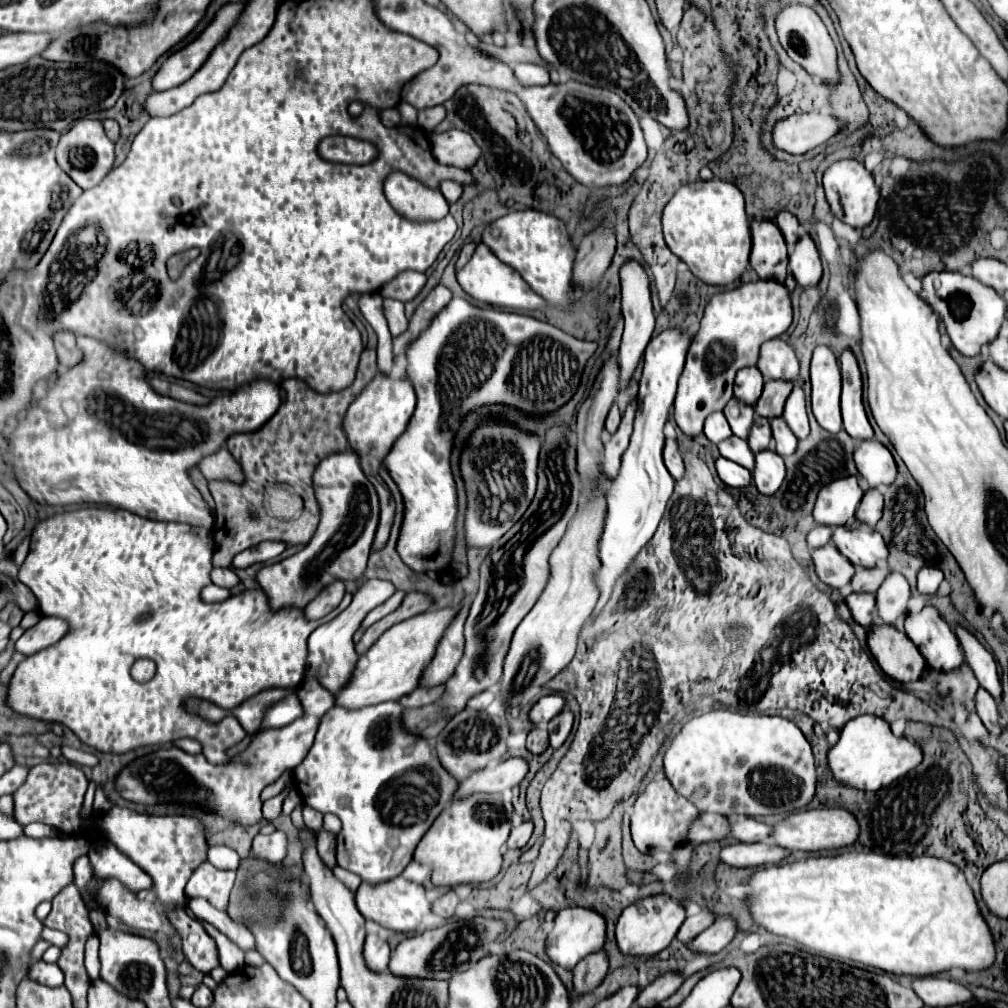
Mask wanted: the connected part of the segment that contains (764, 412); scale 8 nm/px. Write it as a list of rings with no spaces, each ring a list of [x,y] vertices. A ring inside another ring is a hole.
[[[766,381],[762,397],[756,403],[756,413],[768,419],[780,417],[792,387],[794,387],[792,381]]]

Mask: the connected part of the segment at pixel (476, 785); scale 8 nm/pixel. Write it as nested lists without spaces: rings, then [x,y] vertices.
[[[510,757],[500,763],[492,763],[482,771],[476,771],[472,777],[464,779],[460,783],[460,789],[456,791],[456,797],[468,795],[468,793],[498,793],[504,789],[512,789],[522,783],[526,777],[530,765],[522,757]]]

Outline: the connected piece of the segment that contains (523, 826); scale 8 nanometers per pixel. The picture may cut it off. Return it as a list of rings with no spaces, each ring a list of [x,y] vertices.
[[[524,821],[524,823],[520,823],[518,827],[514,827],[512,833],[510,833],[510,839],[508,839],[508,847],[510,847],[510,849],[520,849],[520,847],[524,847],[524,845],[528,843],[530,835],[532,835],[532,829],[534,829],[532,821]]]

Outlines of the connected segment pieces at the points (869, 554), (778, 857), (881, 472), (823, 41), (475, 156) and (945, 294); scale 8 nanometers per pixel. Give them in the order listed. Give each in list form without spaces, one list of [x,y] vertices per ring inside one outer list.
[[[858,519],[836,527],[832,533],[832,543],[852,565],[874,567],[878,561],[888,557],[888,549],[880,533]]]
[[[734,843],[722,849],[720,857],[732,867],[760,867],[780,863],[790,855],[784,847],[772,843]]]
[[[876,439],[860,441],[858,449],[854,451],[854,461],[870,487],[890,485],[896,477],[896,463],[892,453]]]
[[[788,5],[776,19],[776,31],[782,47],[788,51],[790,59],[808,71],[808,75],[818,77],[826,85],[840,83],[840,71],[836,63],[836,47],[814,9],[806,5]]]
[[[460,129],[432,133],[432,145],[434,145],[434,157],[438,161],[444,161],[446,165],[454,165],[460,169],[474,167],[476,161],[482,157],[480,147],[470,137],[470,133],[464,133]]]
[[[954,271],[928,273],[926,277],[922,277],[920,297],[932,309],[938,309],[940,321],[944,323],[952,345],[962,355],[968,355],[968,357],[978,355],[980,347],[998,335],[1006,315],[1006,305],[1002,295],[998,295],[994,289],[988,289],[986,285],[980,285],[980,281],[976,281],[974,277],[966,277]]]

